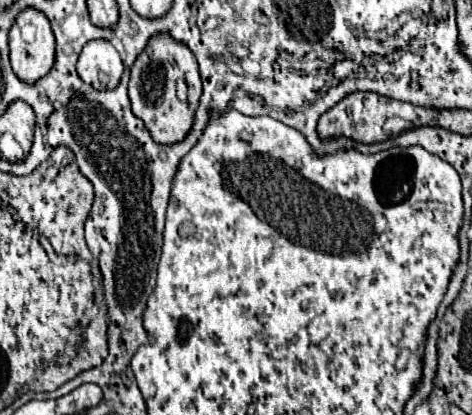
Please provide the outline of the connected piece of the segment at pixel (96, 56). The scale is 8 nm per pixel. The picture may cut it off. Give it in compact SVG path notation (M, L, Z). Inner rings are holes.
M88 41L78 59L78 75L98 91L118 87L122 77L122 59L110 41Z

